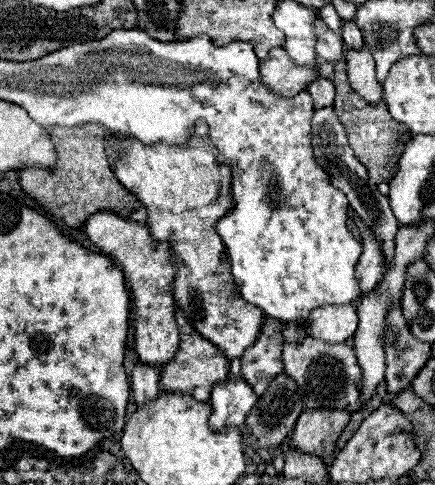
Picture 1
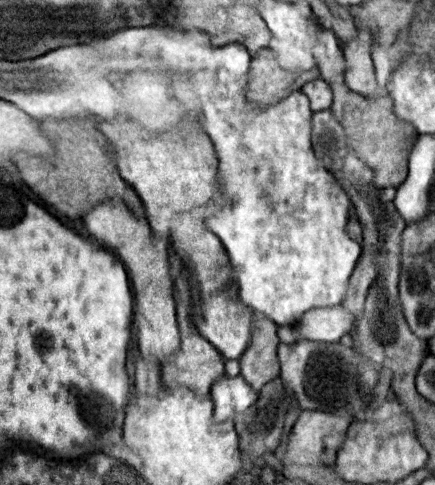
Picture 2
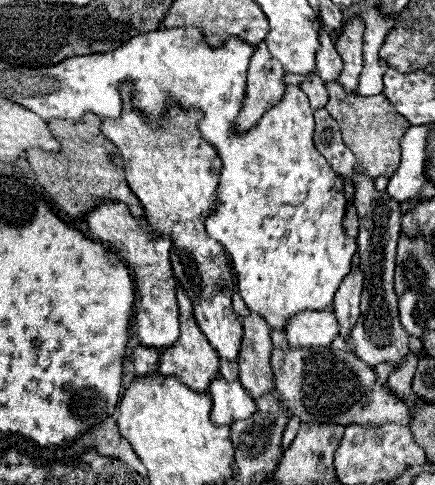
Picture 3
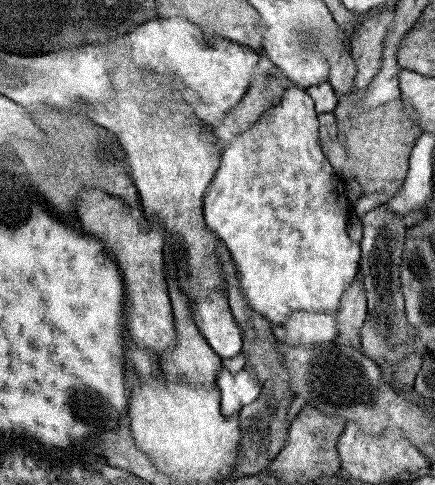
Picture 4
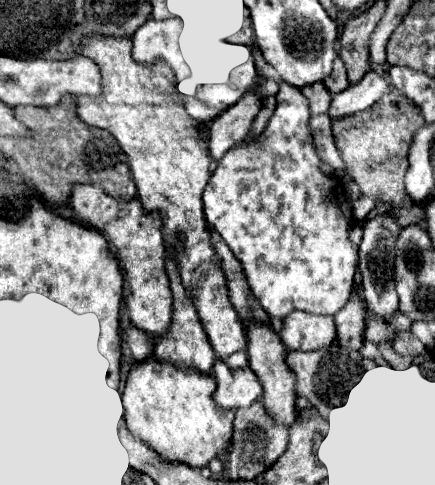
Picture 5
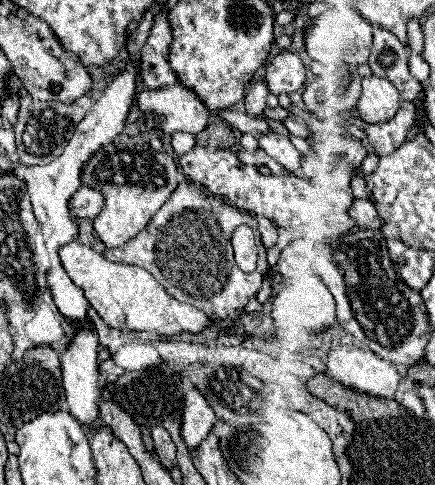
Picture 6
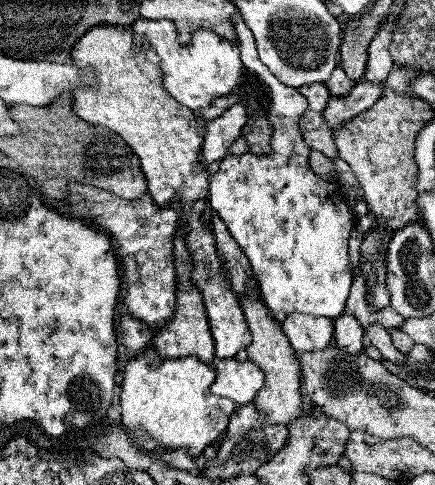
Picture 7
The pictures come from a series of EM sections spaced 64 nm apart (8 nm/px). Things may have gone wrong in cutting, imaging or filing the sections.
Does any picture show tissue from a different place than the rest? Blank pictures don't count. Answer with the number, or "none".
6

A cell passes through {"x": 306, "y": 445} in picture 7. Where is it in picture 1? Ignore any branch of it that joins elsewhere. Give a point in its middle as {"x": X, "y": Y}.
{"x": 318, "y": 432}

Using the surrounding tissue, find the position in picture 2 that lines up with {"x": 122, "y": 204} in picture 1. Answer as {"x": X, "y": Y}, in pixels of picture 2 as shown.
{"x": 123, "y": 201}

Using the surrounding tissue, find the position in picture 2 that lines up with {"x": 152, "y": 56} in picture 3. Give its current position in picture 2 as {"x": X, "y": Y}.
{"x": 150, "y": 50}

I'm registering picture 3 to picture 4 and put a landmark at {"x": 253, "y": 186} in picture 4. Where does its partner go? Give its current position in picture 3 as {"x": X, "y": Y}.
{"x": 254, "y": 201}

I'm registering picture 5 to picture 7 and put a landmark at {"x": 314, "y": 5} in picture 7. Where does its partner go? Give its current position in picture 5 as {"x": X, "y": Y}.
{"x": 315, "y": 4}

